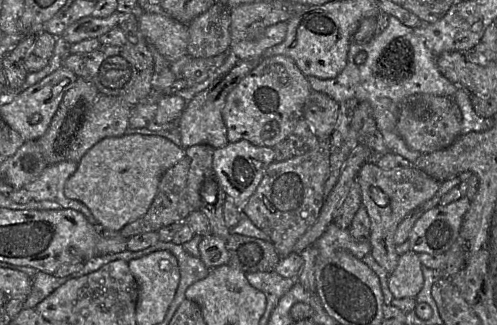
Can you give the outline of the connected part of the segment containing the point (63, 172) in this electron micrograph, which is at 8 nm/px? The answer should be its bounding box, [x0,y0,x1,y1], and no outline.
[24,160,100,226]

